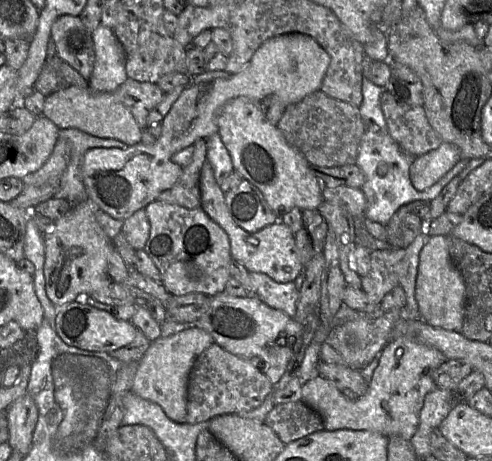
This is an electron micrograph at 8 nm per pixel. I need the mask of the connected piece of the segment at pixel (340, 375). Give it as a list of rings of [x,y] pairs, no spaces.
[[[319,361],[318,373],[319,376],[334,383],[341,392],[344,389],[350,389],[358,397],[363,396],[369,386],[359,370],[354,370],[347,366]]]

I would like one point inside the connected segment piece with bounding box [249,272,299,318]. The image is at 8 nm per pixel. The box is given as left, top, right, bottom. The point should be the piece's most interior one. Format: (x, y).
(283, 296)

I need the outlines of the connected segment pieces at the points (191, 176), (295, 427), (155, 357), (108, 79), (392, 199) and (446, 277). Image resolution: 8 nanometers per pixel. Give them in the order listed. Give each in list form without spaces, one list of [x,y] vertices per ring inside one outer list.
[[[206,139],[197,140],[193,146],[194,152],[190,164],[183,167],[179,180],[173,187],[163,191],[157,200],[188,209],[201,206],[200,173],[206,161]]]
[[[302,400],[275,405],[264,423],[285,445],[324,430],[320,414]]]
[[[195,326],[172,336],[156,339],[139,362],[131,391],[157,403],[172,421],[186,422],[189,373],[196,358],[213,343],[214,339],[208,332]]]
[[[100,24],[92,33],[95,62],[89,79],[93,92],[114,93],[128,78],[125,51],[113,31]]]
[[[363,77],[362,102],[358,108],[366,124],[366,131],[360,142],[355,165],[361,169],[365,177],[364,184],[361,187],[367,200],[365,217],[385,227],[396,210],[405,204],[417,200],[423,202],[432,201],[466,167],[470,159],[459,159],[432,187],[421,192],[417,191],[411,183],[409,174],[410,165],[416,157],[405,153],[390,136],[380,106],[380,98],[383,91],[383,87],[379,87]]]
[[[431,236],[419,255],[415,299],[419,318],[426,324],[446,331],[461,332],[464,318],[465,282],[449,254],[448,236]]]

